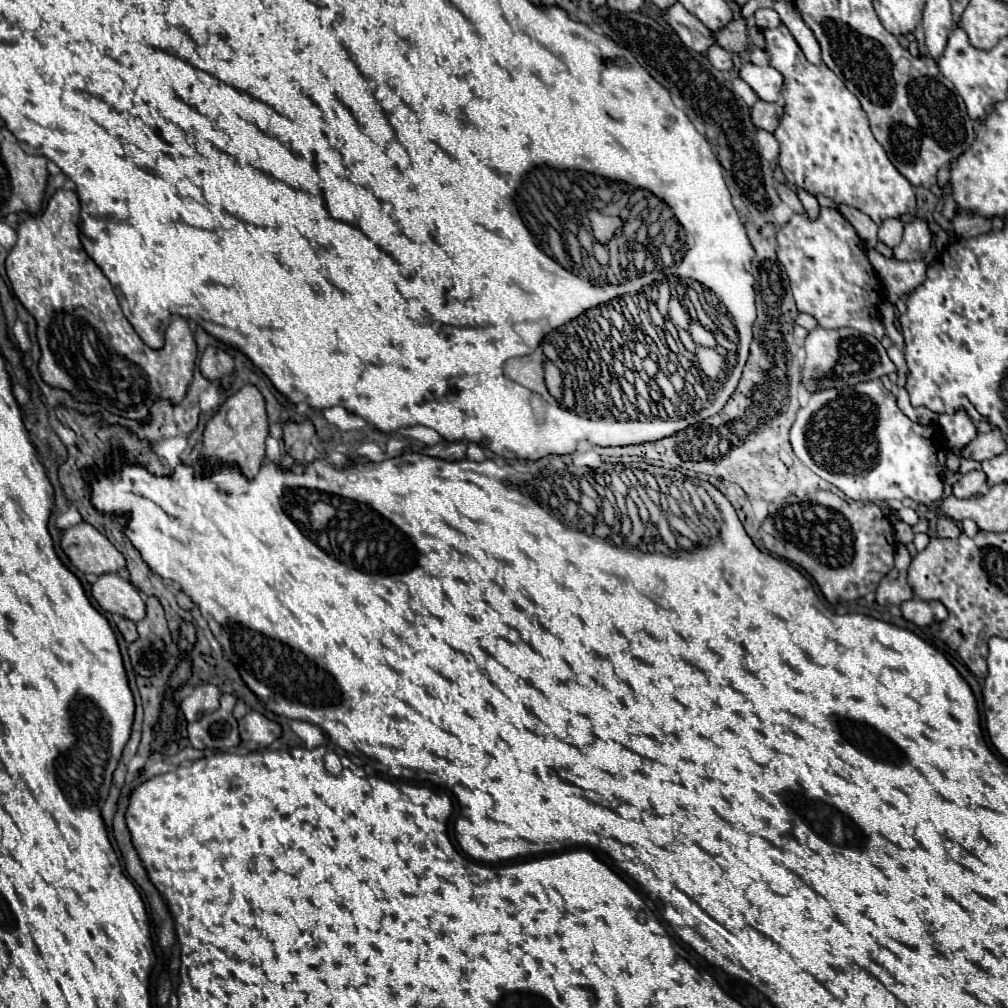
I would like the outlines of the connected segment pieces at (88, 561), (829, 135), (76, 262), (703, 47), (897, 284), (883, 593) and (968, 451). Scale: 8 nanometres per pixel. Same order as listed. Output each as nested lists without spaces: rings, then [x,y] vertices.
[[[80,522],[64,532],[62,550],[70,562],[86,574],[102,576],[126,566],[122,552],[118,552],[114,544],[88,522]]]
[[[780,24],[778,28],[764,30],[766,36],[766,54],[770,58],[770,66],[774,66],[784,76],[784,116],[780,120],[778,130],[774,132],[776,140],[780,142],[780,168],[790,184],[796,188],[806,190],[812,196],[828,196],[836,200],[838,204],[846,204],[852,208],[858,208],[860,212],[868,214],[876,224],[880,224],[886,218],[900,218],[902,214],[916,214],[916,194],[912,184],[892,166],[888,160],[884,148],[876,142],[868,116],[862,110],[858,98],[842,84],[842,80],[826,68],[826,64],[814,66],[802,56],[802,50],[798,48],[794,36],[790,36],[790,30]]]
[[[58,190],[40,216],[28,218],[18,228],[18,242],[6,258],[6,272],[12,290],[24,308],[36,318],[36,338],[42,350],[38,370],[42,380],[52,388],[62,388],[76,402],[96,404],[104,412],[118,418],[136,420],[138,424],[150,422],[150,408],[158,398],[170,404],[182,402],[192,382],[196,362],[196,342],[188,322],[180,316],[171,316],[166,330],[166,344],[162,350],[150,350],[134,328],[128,324],[120,308],[116,308],[116,294],[102,270],[88,258],[80,244],[80,202],[76,192]]]
[[[680,2],[674,4],[672,8],[664,10],[664,16],[688,48],[692,48],[696,52],[706,52],[710,46],[716,44],[714,32],[710,32],[698,18],[694,18]]]
[[[868,250],[870,264],[874,266],[878,278],[886,286],[888,300],[894,304],[898,298],[908,296],[922,280],[926,278],[926,264],[918,262],[900,262],[896,258],[884,258],[876,250]]]
[[[898,544],[894,558],[896,558],[896,566],[880,580],[878,590],[876,590],[876,602],[882,606],[902,604],[902,602],[914,598],[914,592],[906,582],[906,570],[912,560],[908,548],[904,544]]]
[[[990,430],[986,434],[978,434],[964,450],[962,450],[962,456],[966,458],[974,458],[978,462],[982,460],[990,460],[998,454],[1006,452],[1006,440],[1002,436],[1002,432],[998,430]]]

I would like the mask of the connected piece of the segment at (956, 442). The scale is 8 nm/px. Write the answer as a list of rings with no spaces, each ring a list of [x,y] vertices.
[[[958,410],[956,414],[940,414],[938,422],[942,426],[948,446],[954,450],[962,450],[978,434],[976,424],[966,414],[966,410]]]

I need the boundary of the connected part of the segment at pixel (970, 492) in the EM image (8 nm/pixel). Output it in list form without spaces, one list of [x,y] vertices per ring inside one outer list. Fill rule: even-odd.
[[[972,470],[952,486],[952,492],[956,498],[972,498],[984,488],[986,488],[986,474],[982,470]]]

